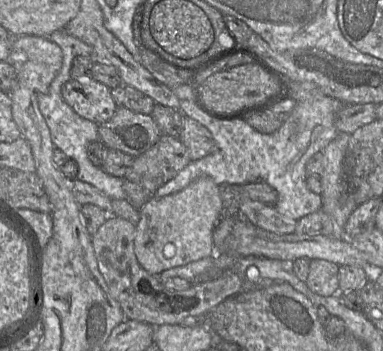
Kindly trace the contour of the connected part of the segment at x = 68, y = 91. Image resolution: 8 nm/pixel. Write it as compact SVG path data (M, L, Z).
M70 79L61 89L63 100L80 117L96 124L108 121L118 108L111 89L91 79Z

